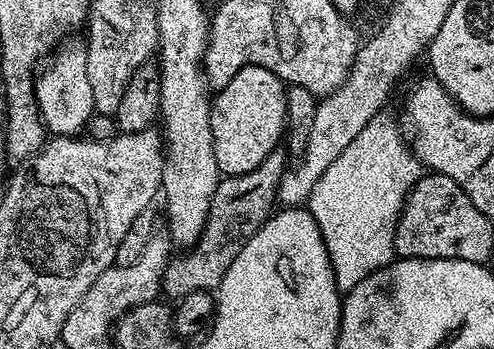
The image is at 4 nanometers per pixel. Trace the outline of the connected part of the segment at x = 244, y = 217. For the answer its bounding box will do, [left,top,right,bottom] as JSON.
[161,147,288,301]

